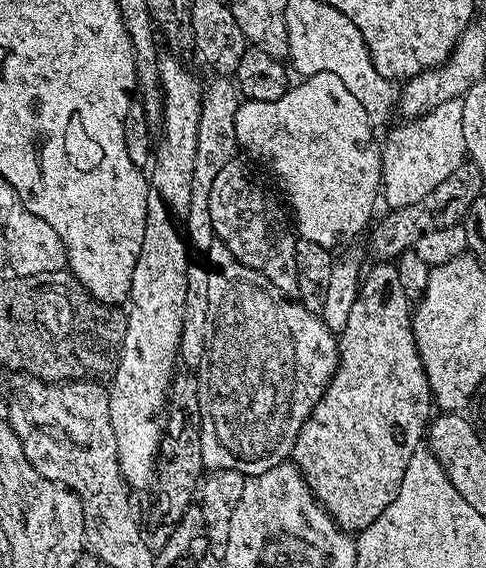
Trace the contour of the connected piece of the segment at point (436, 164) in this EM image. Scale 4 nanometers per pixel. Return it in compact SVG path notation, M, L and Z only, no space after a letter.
M442 101L425 115L396 127L388 135L388 140L382 143L382 158L384 170L382 172L382 199L388 202L389 208L411 205L421 200L426 193L437 189L438 185L450 177L454 169L466 162L466 137L462 137L462 102Z

